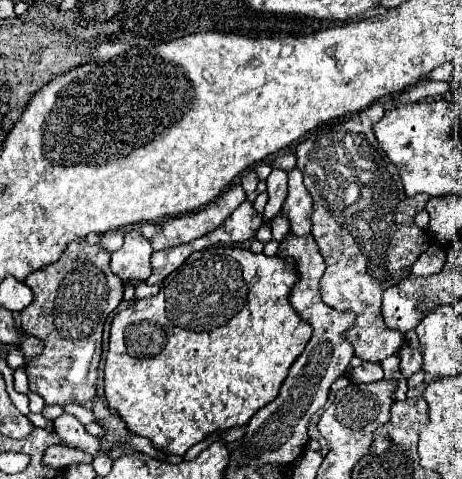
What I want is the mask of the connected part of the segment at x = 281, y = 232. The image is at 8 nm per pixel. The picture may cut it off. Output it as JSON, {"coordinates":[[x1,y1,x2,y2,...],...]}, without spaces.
{"coordinates":[[284,216,274,218,274,224,272,224,272,234,274,234,274,240,278,240,278,242,286,240,286,236,290,234,290,222,288,222,288,218,284,218]]}

